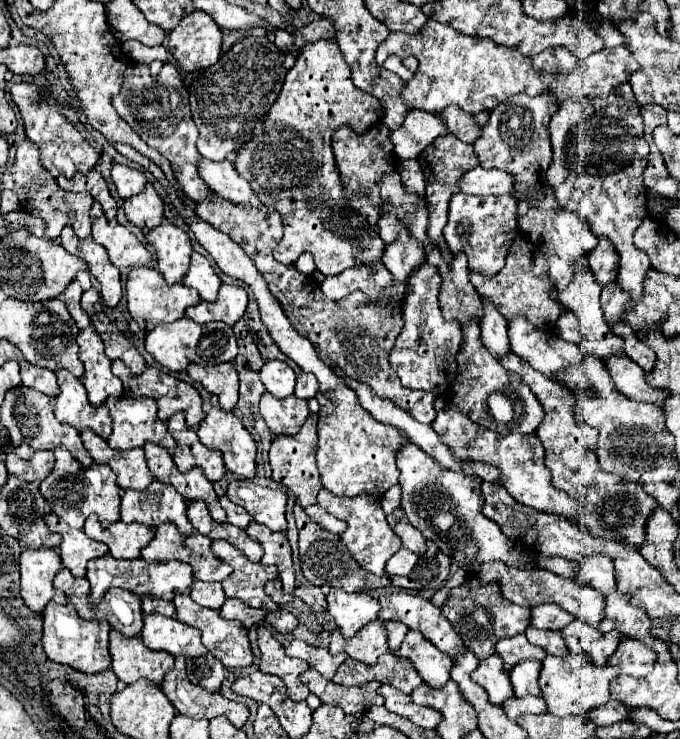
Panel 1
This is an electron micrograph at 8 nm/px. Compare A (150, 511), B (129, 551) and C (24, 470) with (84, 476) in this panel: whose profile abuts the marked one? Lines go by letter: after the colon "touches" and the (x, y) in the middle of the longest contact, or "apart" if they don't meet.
A: touches (120, 505)
B: touches (99, 520)
C: touches (51, 468)

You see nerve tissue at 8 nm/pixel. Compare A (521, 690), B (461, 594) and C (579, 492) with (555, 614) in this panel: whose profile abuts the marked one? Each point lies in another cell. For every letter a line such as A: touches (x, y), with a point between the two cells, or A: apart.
A: apart
B: touches (531, 616)
C: apart

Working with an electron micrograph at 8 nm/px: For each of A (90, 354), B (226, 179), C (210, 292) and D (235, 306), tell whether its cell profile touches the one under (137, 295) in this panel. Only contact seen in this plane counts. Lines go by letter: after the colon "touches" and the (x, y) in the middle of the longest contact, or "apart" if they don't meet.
A: apart
B: apart
C: touches (192, 288)
D: touches (192, 305)

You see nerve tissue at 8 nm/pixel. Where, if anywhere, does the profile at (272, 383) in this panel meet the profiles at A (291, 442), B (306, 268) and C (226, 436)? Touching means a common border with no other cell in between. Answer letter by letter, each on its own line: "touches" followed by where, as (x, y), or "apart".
A: apart
B: apart
C: apart

